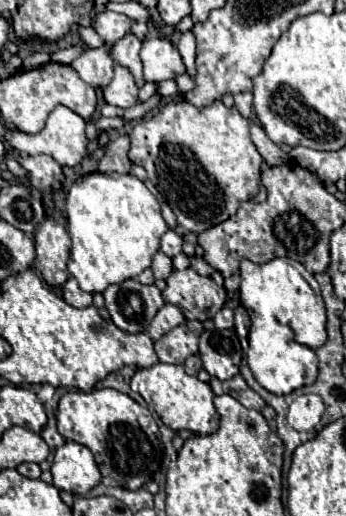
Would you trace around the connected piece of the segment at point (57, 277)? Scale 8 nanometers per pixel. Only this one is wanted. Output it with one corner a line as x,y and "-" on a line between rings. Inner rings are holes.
45,218
35,230
36,257
33,264
49,286
61,286
69,272
67,260
71,250
71,238
63,224
53,218

